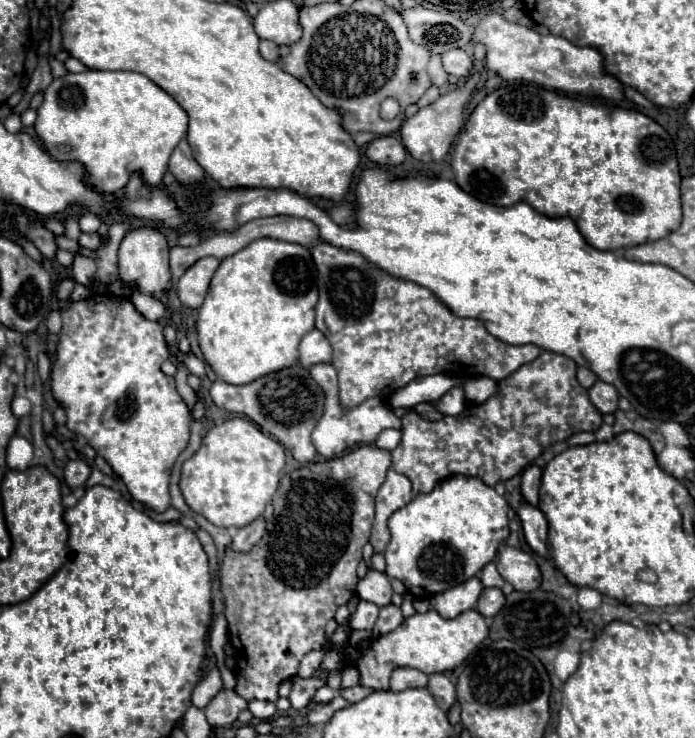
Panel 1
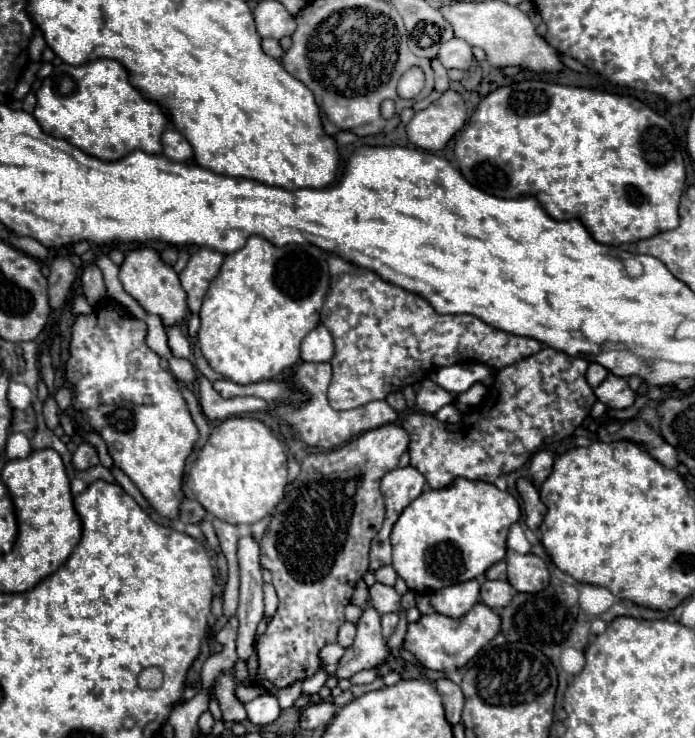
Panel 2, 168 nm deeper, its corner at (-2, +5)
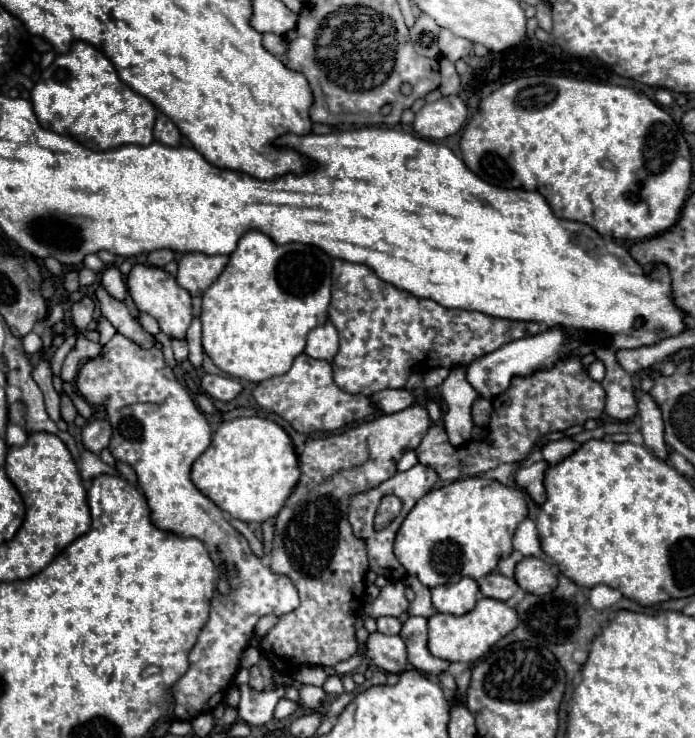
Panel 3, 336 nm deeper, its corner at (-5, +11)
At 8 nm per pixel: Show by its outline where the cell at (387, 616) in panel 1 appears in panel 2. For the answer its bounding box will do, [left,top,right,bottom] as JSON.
[382,612,398,638]

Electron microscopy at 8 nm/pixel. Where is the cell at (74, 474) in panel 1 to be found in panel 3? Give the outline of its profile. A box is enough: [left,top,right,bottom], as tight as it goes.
[81,420,111,454]

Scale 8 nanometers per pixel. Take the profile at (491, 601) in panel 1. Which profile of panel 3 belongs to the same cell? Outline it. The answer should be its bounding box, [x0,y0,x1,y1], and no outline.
[477,572,517,600]

